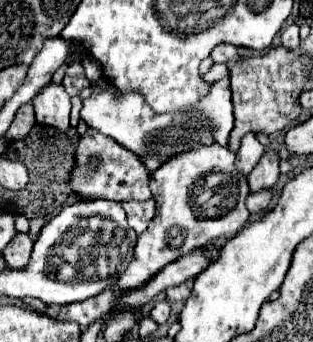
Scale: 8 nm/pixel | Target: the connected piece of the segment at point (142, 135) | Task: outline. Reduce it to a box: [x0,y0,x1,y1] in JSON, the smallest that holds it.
[81,77,233,173]

